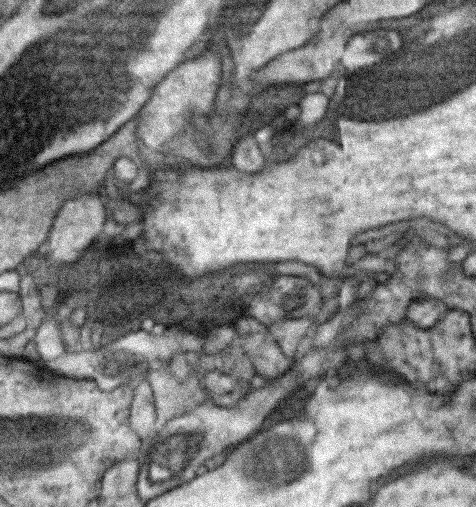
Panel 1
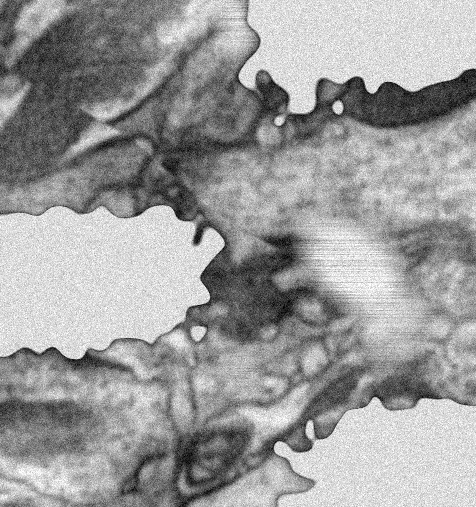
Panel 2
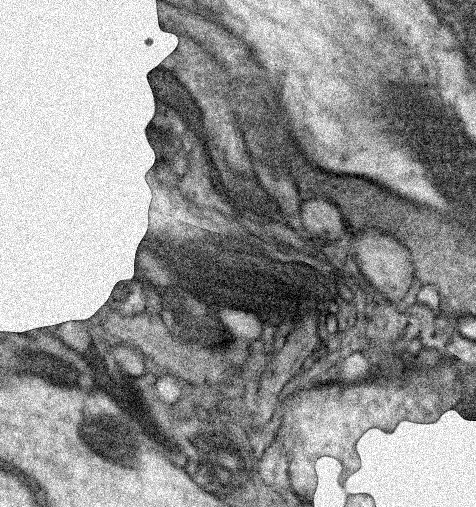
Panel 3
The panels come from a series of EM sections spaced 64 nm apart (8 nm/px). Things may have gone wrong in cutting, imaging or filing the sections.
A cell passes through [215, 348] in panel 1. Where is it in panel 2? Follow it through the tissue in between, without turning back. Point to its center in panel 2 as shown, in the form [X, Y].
[269, 332]

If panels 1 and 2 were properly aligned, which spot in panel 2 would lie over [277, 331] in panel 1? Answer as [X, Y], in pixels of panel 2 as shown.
[322, 328]

